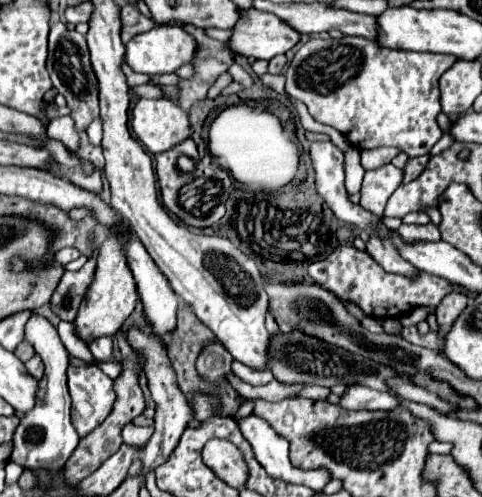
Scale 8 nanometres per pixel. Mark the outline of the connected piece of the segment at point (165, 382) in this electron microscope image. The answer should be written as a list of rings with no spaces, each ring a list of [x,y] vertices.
[[[130,329],[130,331],[120,331],[126,341],[130,343],[130,347],[144,357],[144,363],[142,363],[142,369],[144,369],[144,375],[148,379],[148,389],[152,393],[152,399],[156,401],[156,415],[154,415],[154,435],[152,439],[148,441],[146,449],[144,449],[144,455],[142,455],[142,463],[144,463],[144,473],[150,469],[156,469],[158,465],[162,465],[172,449],[176,447],[176,441],[180,441],[180,435],[184,433],[188,421],[192,419],[192,411],[190,411],[190,405],[184,397],[184,393],[180,391],[178,383],[176,383],[176,371],[172,369],[172,363],[170,363],[170,357],[166,353],[166,347],[164,343],[158,343],[156,337],[148,335],[148,333],[142,333],[138,329]]]

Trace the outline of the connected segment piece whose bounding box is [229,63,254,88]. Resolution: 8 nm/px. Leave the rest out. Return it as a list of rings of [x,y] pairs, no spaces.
[[[233,63],[229,68],[229,73],[232,75],[233,81],[238,82],[244,88],[250,87],[254,83],[254,79],[247,71],[237,63]]]

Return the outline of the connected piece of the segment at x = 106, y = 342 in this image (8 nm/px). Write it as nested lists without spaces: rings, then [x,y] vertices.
[[[98,337],[98,341],[88,341],[88,349],[98,361],[112,359],[112,337]]]

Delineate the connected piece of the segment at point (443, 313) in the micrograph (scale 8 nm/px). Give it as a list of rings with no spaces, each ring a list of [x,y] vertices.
[[[452,291],[450,295],[444,297],[444,301],[436,307],[436,318],[440,327],[451,327],[456,320],[456,317],[464,311],[466,307],[466,295]]]

